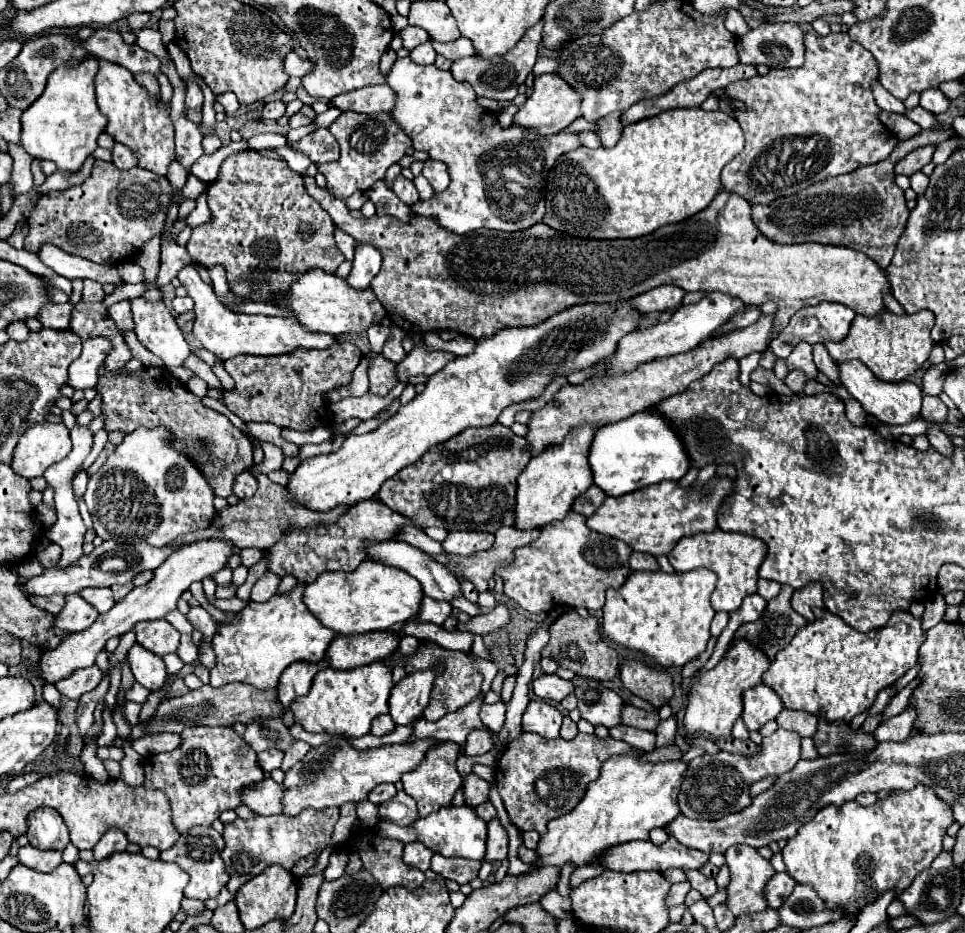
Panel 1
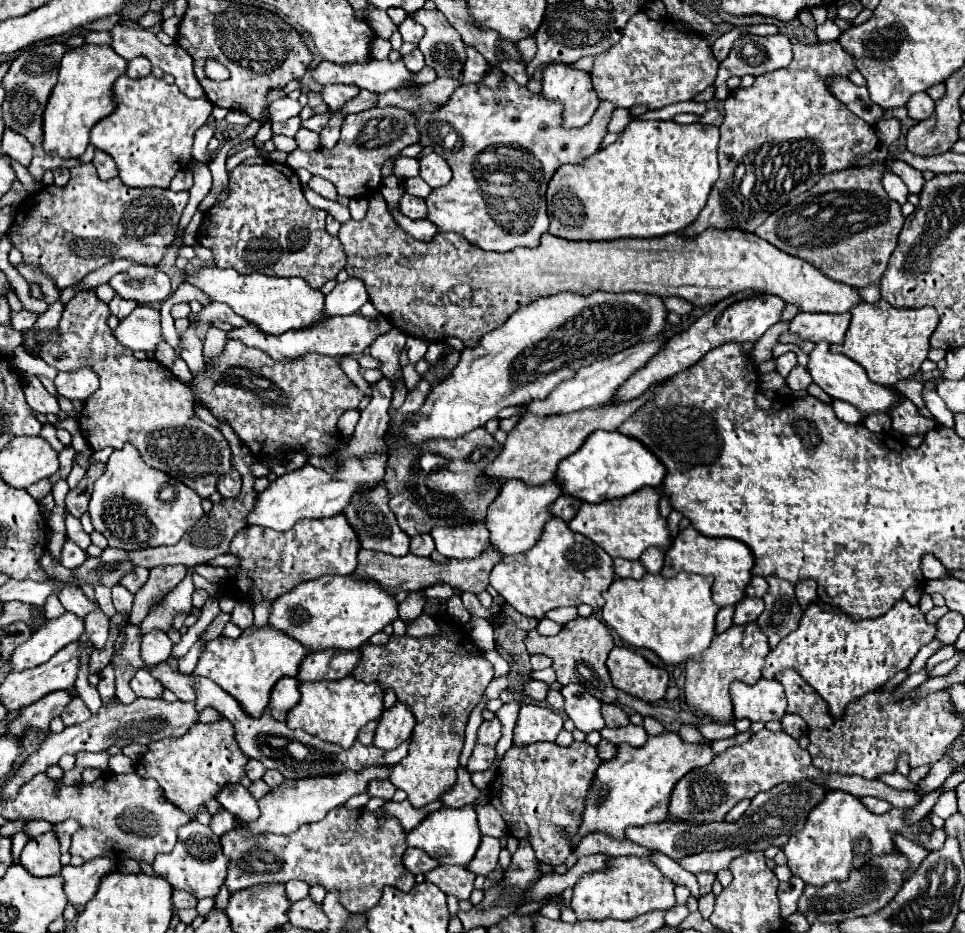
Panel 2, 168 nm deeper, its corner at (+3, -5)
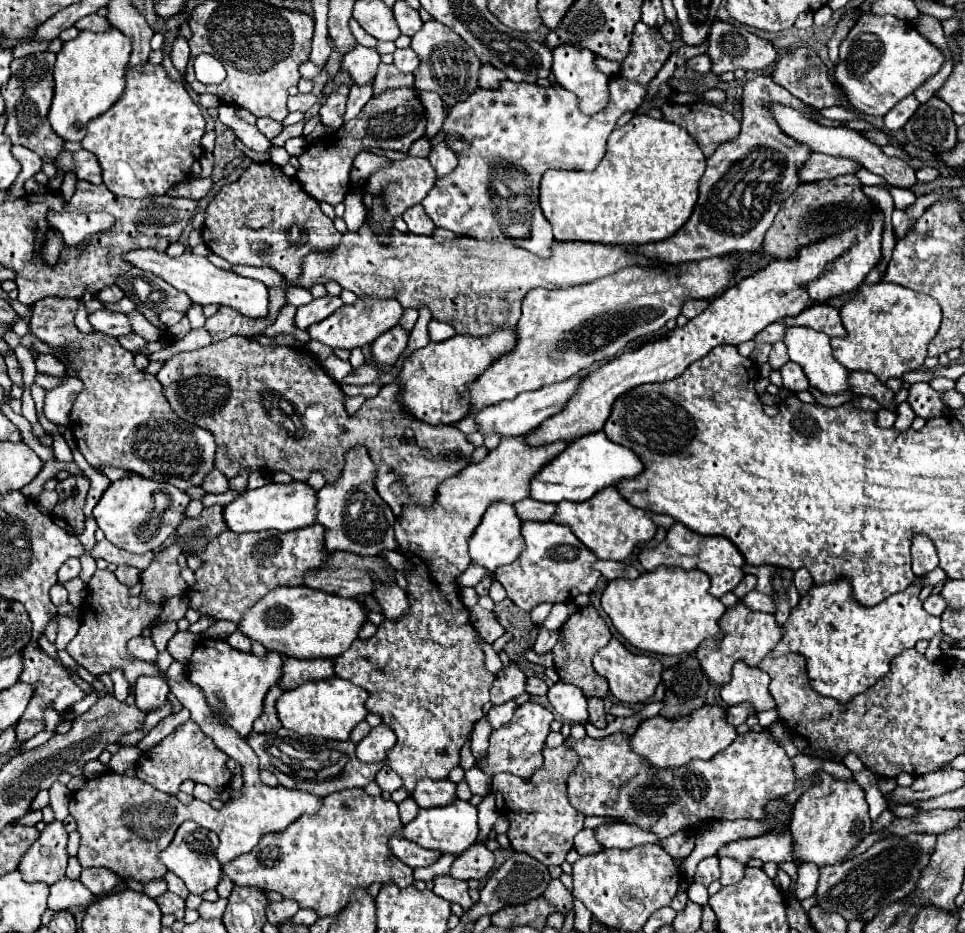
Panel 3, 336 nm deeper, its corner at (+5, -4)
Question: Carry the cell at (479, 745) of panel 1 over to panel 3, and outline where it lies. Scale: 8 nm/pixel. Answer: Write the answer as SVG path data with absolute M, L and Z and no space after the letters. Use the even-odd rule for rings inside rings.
M507 701L507 703L503 703L503 705L493 705L491 711L487 713L487 719L489 719L491 729L499 729L499 727L503 727L505 723L509 723L511 717L513 717L515 707L517 707L517 705L515 705L513 701Z

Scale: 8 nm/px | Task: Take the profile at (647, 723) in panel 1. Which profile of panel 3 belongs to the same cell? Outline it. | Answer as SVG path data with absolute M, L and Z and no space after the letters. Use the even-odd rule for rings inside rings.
M599 697L589 699L589 715L591 715L591 723L595 727L605 727L607 725L607 711L605 711L603 699L599 699Z

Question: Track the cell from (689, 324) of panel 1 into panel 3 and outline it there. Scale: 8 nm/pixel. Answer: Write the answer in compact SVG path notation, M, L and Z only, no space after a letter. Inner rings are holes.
M571 377L571 379L563 379L561 383L553 383L553 385L547 385L547 387L541 387L539 391L531 391L531 393L523 393L523 395L517 395L515 399L511 401L503 401L503 403L497 403L493 407L487 407L483 411L479 411L475 415L475 421L479 425L479 431L489 435L493 431L501 433L503 437L507 435L523 435L523 433L529 433L533 429L537 429L543 421L551 419L553 415L557 415L559 411L563 411L563 407L571 401L571 397L575 395L575 391L579 391L579 383L583 381L583 377Z

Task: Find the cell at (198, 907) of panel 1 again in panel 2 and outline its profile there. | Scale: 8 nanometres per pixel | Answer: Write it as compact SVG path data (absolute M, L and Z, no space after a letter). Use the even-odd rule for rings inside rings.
M173 890L173 906L177 910L179 908L193 908L193 906L197 906L197 900L195 900L195 896L189 896L189 892Z

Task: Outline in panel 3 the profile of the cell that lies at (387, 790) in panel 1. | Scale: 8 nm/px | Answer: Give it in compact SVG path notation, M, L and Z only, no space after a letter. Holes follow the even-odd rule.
M383 767L377 775L375 775L375 783L381 787L381 791L389 791L393 793L395 789L399 789L403 783L399 779L397 773L393 773L389 767Z

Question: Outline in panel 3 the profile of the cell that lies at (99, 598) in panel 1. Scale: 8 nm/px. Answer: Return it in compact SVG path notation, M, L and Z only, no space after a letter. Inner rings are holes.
M57 583L57 585L51 587L51 601L53 601L55 607L67 603L67 589L61 583Z

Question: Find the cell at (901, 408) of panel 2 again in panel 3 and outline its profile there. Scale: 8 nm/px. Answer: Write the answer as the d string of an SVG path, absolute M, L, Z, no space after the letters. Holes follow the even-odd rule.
M861 371L851 373L851 389L853 389L853 393L861 393L861 395L873 397L883 409L889 409L889 411L897 413L895 393L885 383L881 383L875 375L861 373Z

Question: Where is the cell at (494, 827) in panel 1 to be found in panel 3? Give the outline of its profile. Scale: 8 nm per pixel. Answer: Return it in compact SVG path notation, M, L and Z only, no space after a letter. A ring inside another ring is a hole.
M475 843L473 847L469 847L469 851L465 851L463 855L459 855L459 859L453 861L451 865L451 877L455 879L483 879L495 863L495 855L485 847L485 843Z

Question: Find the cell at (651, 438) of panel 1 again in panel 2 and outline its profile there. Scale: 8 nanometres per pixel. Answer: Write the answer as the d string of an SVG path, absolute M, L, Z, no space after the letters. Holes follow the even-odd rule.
M597 430L585 440L585 444L575 454L561 460L553 480L561 486L561 492L565 496L597 504L603 500L629 496L643 486L657 488L663 482L663 478L665 466L641 442L627 438L617 430L615 432Z

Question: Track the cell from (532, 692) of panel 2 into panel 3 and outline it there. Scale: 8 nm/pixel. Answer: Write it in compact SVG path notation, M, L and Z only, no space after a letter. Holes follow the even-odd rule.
M511 663L509 669L505 671L505 675L501 679L495 679L495 683L491 687L491 703L501 705L501 703L525 693L525 685L527 685L527 677L519 671L519 667L515 663Z

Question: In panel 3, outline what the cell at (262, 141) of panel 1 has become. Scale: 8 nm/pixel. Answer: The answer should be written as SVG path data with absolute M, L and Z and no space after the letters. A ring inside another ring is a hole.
M303 137L289 139L289 141L285 143L285 149L287 149L287 153L289 153L289 155L301 155L301 153L305 151L305 147L307 147L307 141L305 141Z

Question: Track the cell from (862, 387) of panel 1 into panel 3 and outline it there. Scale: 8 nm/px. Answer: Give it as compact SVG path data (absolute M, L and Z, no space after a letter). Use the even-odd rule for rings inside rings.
M789 327L783 343L789 349L789 359L801 365L801 369L805 371L811 387L817 387L819 391L823 391L827 395L839 395L839 393L849 393L851 391L849 371L847 371L847 367L843 367L833 357L833 349L829 345L827 335L823 335L821 331L811 331L807 327Z

